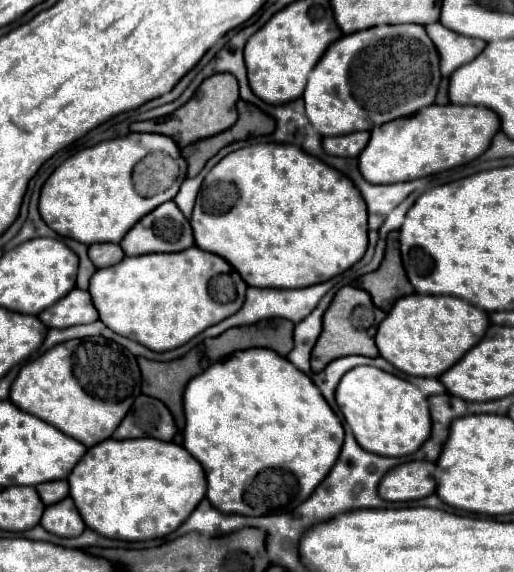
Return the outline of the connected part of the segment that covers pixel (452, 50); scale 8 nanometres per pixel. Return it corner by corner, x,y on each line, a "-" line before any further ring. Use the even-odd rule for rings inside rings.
440,23
426,25
426,33
436,43
438,55
442,57
442,77
448,77
460,65
470,63
474,57
478,57
478,53
482,53
486,45
482,39
458,35

